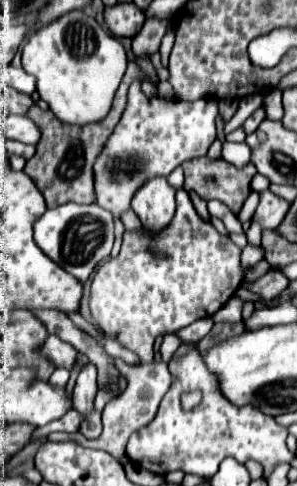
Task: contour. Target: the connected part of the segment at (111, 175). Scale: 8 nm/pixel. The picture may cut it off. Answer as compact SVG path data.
M135 80L129 88L129 98L127 98L127 108L115 126L115 132L109 138L109 144L105 144L103 152L99 154L99 162L95 162L95 194L97 194L97 204L117 216L121 216L123 210L129 208L129 202L139 188L139 184L147 182L153 176L169 176L179 164L201 158L209 150L209 108L201 112L201 108L195 108L195 102L165 102L161 98L147 98L141 92L141 80Z

